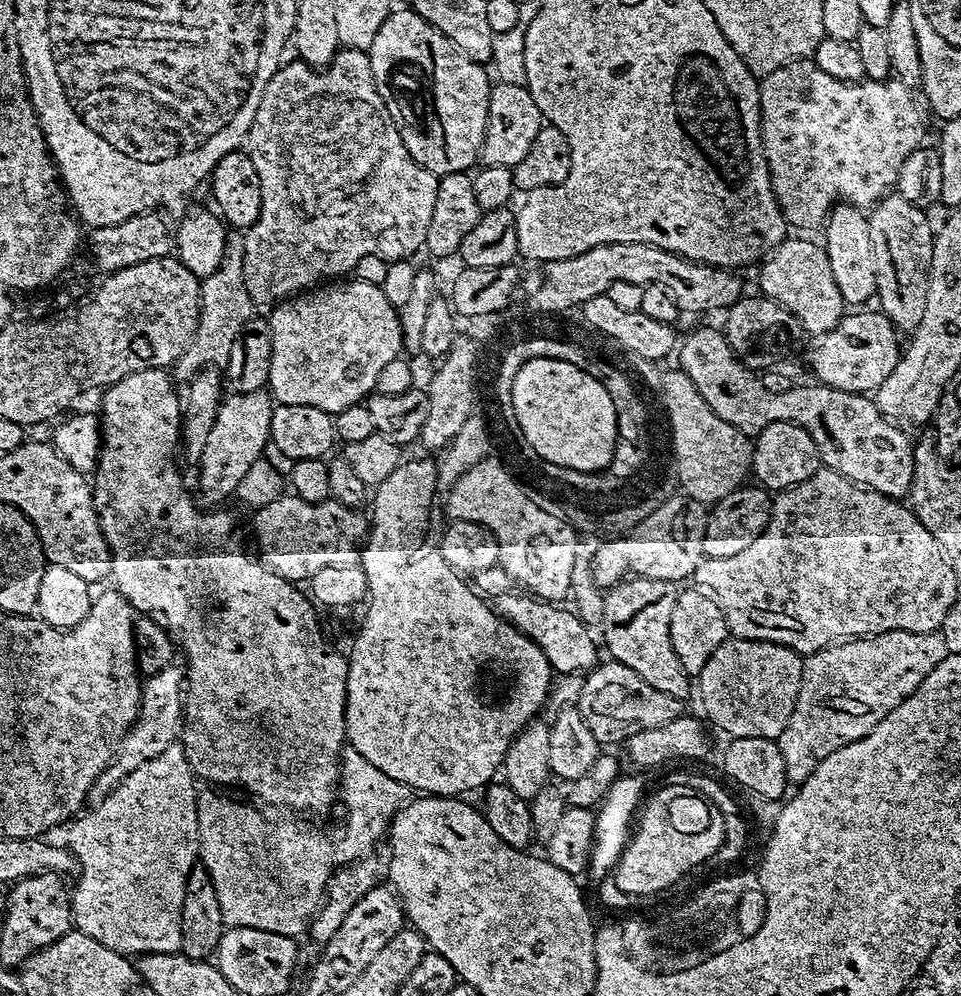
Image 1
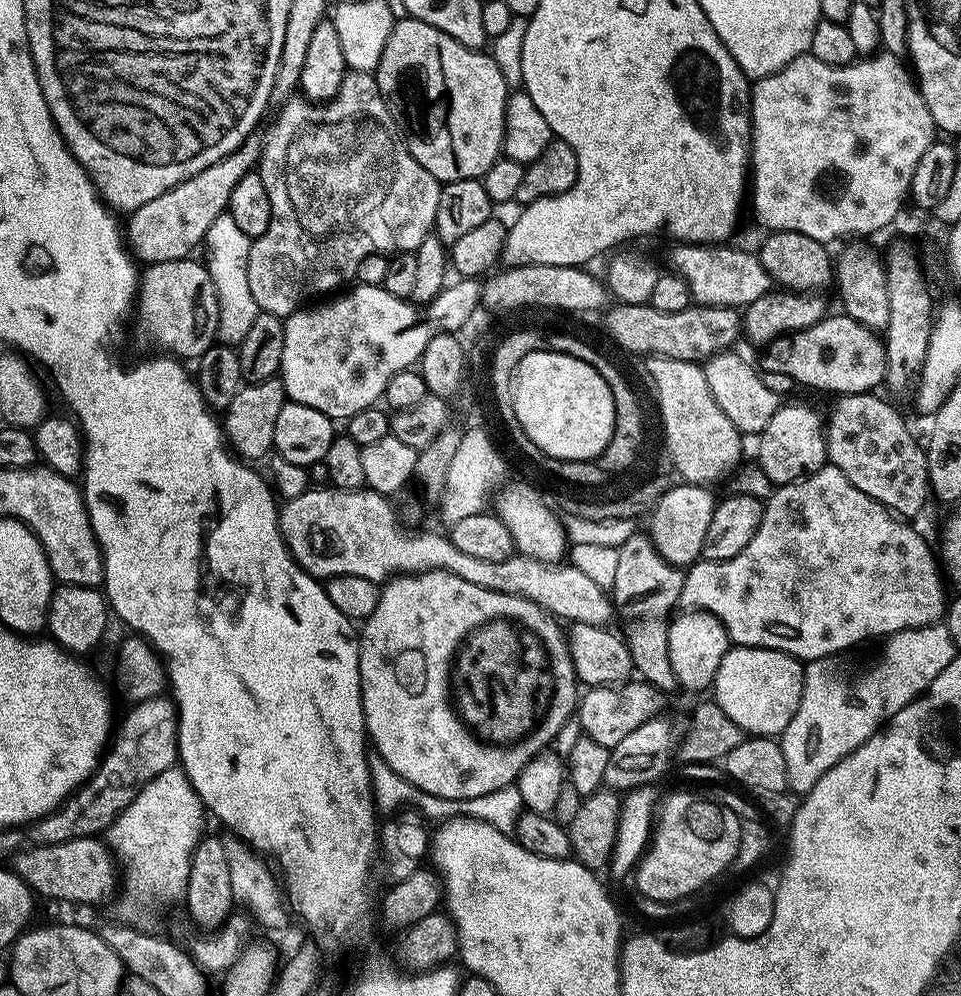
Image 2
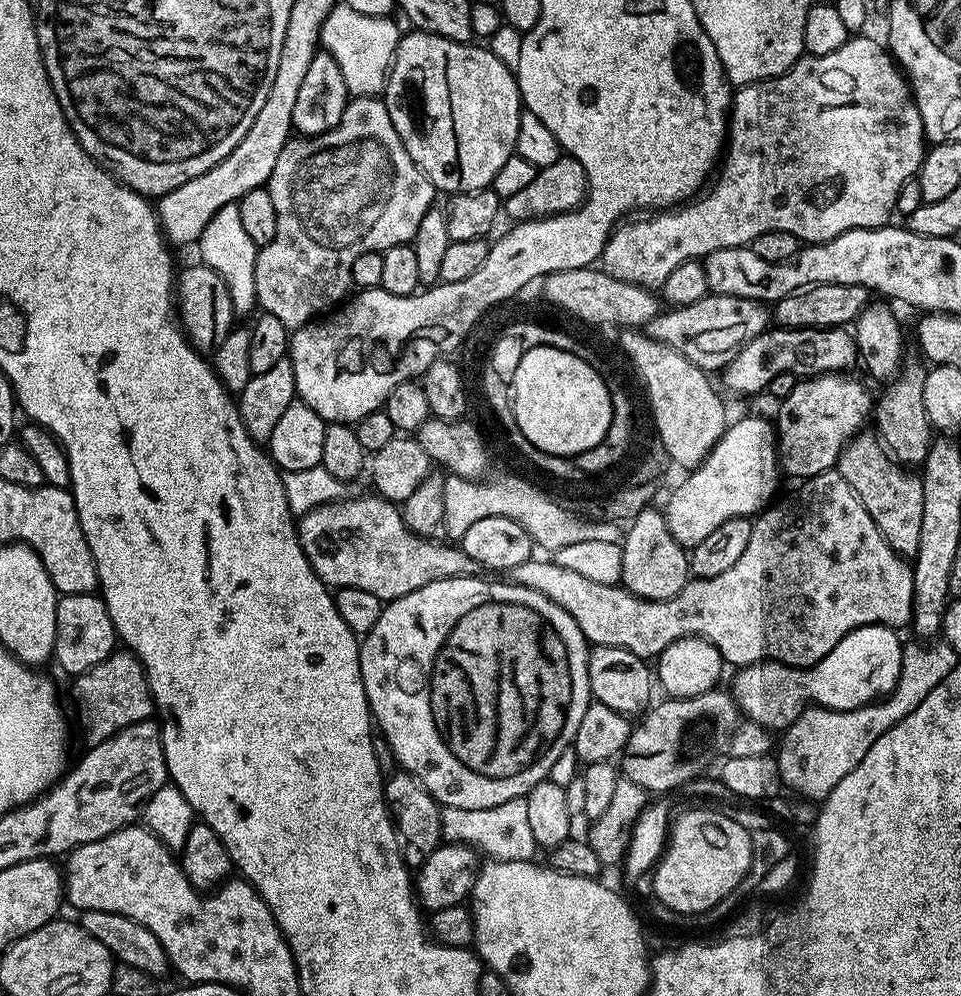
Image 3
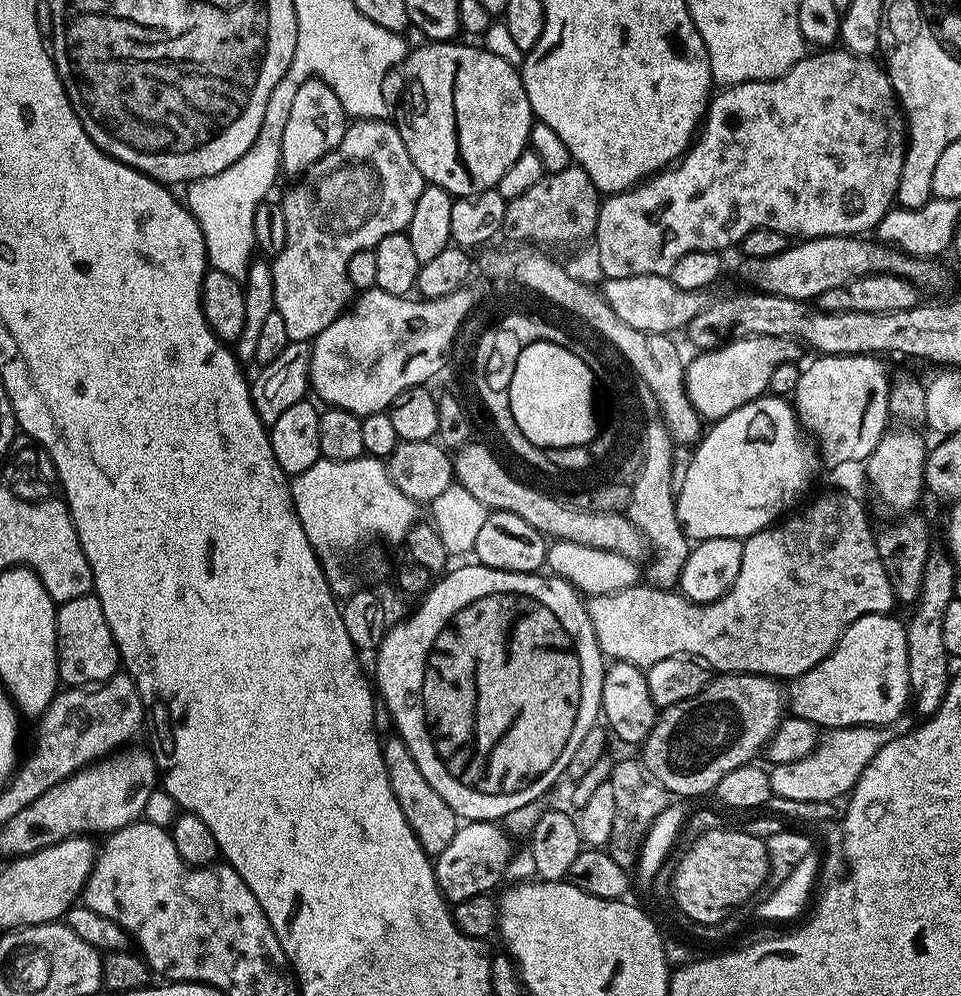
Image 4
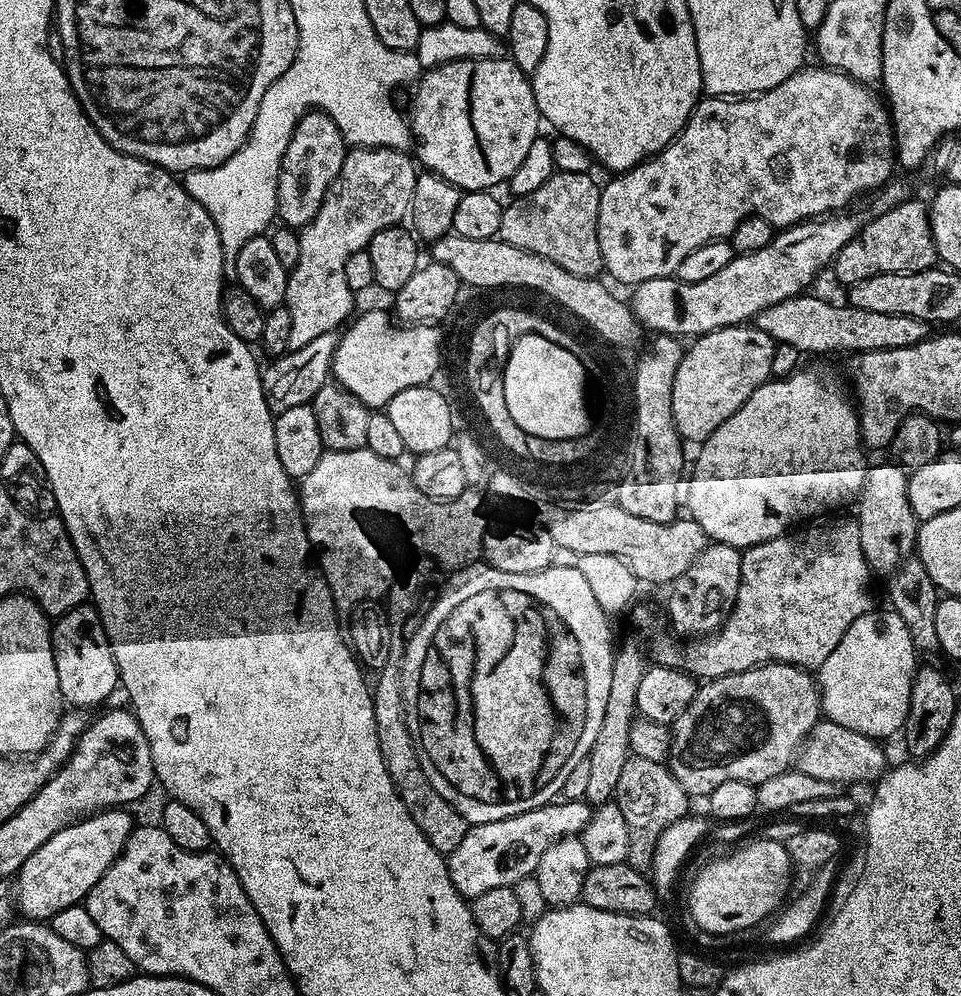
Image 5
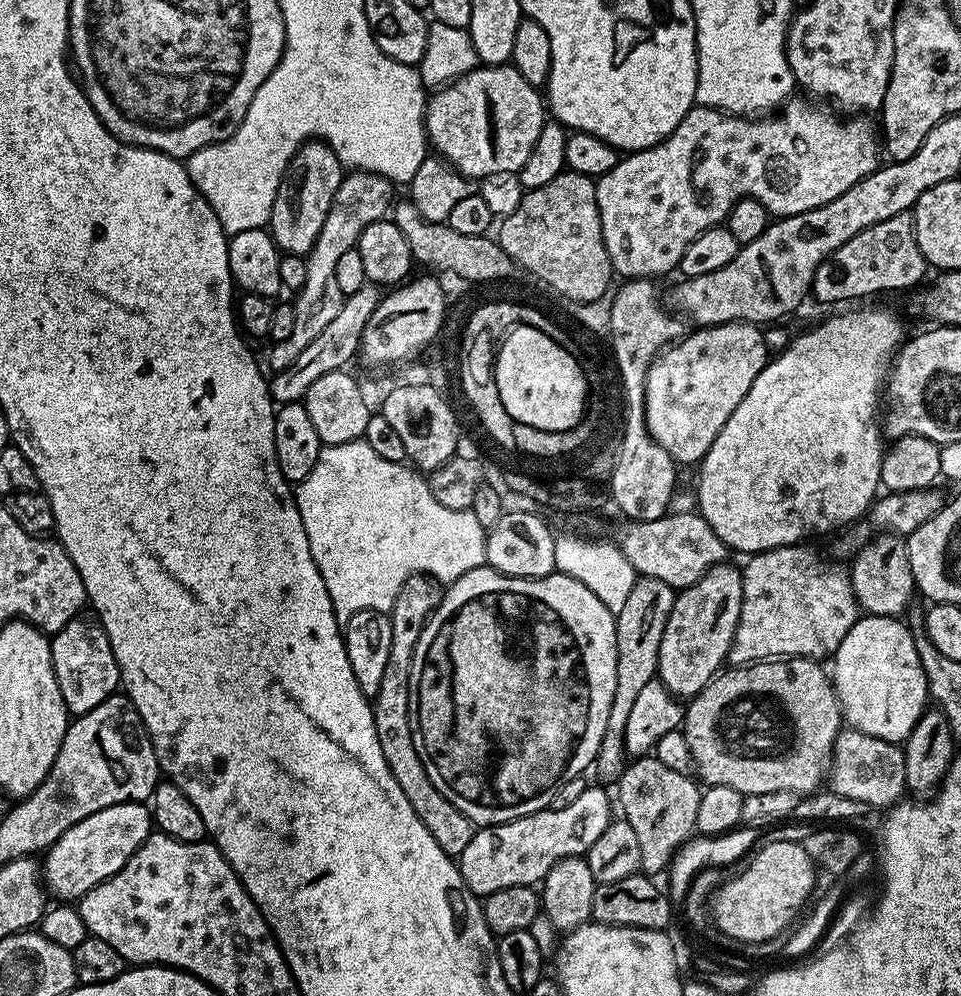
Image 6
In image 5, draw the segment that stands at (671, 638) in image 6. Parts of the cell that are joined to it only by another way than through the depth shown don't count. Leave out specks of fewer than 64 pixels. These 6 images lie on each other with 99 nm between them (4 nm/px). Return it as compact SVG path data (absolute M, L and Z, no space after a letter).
M708 543L702 554L690 562L686 574L673 580L670 585L672 593L668 596L668 618L673 630L683 638L699 638L722 627L738 598L741 578L741 549L729 544Z

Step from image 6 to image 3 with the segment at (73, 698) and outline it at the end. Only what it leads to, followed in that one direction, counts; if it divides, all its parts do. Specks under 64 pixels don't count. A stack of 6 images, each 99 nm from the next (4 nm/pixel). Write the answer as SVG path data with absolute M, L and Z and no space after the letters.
M87 592L86 594L70 594L60 596L56 602L56 641L54 642L54 660L60 663L64 672L69 672L69 677L75 678L86 670L98 666L117 647L118 637L116 628L112 625L112 619L108 613L103 599L99 595Z

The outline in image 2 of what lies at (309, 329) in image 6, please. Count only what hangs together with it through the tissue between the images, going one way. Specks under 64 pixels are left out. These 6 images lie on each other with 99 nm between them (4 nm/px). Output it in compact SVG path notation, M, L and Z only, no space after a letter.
M356 74L345 79L340 95L335 96L333 100L313 102L307 98L296 99L289 98L279 105L280 113L277 114L276 121L269 126L268 133L263 133L262 136L258 171L266 186L266 194L272 207L272 225L266 230L266 234L255 237L251 241L248 250L248 269L246 270L246 278L250 282L250 294L254 294L257 309L261 313L281 318L317 298L327 297L329 294L343 289L349 282L355 281L358 262L362 262L362 258L377 254L415 253L416 248L422 246L422 242L435 229L438 198L442 187L441 181L436 180L434 174L427 172L416 160L406 158L406 149L398 135L396 122L392 118L388 103L384 101L383 96L374 94L367 75Z

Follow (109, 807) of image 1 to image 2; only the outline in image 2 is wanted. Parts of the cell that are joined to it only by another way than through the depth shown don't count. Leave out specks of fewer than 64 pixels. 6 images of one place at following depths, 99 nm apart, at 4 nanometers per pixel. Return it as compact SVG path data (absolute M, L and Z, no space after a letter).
M173 766L162 770L162 774L144 785L130 806L126 806L126 810L122 810L116 821L108 827L106 843L122 869L122 888L125 888L124 901L120 904L124 911L123 923L130 924L133 928L151 929L151 924L159 922L160 912L166 911L171 904L179 905L183 901L186 882L190 878L190 858L194 854L194 846L198 846L200 837L206 832L204 816L206 817L204 804L198 798L184 769Z

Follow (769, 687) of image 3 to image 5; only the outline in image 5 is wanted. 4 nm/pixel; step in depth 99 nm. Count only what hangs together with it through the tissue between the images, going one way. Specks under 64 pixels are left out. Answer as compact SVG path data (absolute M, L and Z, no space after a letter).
M873 610L862 614L862 618L858 618L858 622L850 626L850 630L846 630L842 642L834 646L834 654L830 654L830 658L826 658L826 662L822 662L818 670L823 715L838 722L838 726L846 726L846 730L858 730L858 734L873 738L892 736L895 732L897 735L903 729L904 719L910 710L910 686L917 667L918 653L912 645L910 630L906 630L906 622L902 622L896 612Z

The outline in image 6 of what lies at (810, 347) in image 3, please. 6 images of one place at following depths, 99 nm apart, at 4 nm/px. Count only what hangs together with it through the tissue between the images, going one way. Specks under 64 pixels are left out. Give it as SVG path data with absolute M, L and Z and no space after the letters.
M745 322L700 326L689 331L683 340L677 340L675 344L665 348L662 355L650 366L644 387L646 422L658 446L665 448L675 458L677 465L699 465L710 446L714 446L714 438L718 438L722 426L726 426L738 402L746 398L754 378L758 378L769 359L770 353L763 331L757 325Z

